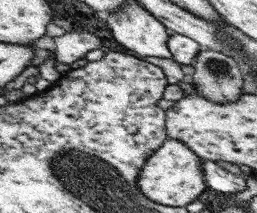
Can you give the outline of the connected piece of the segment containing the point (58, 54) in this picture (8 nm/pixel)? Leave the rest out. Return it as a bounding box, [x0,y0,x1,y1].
[52,31,102,65]

